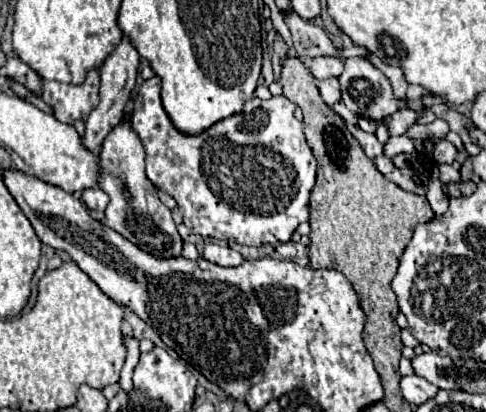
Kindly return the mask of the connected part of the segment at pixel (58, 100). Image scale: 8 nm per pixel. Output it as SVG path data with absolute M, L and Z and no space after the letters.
M89 70L83 84L61 84L55 80L41 80L43 88L39 98L53 110L53 116L63 124L87 120L99 104L99 72Z

